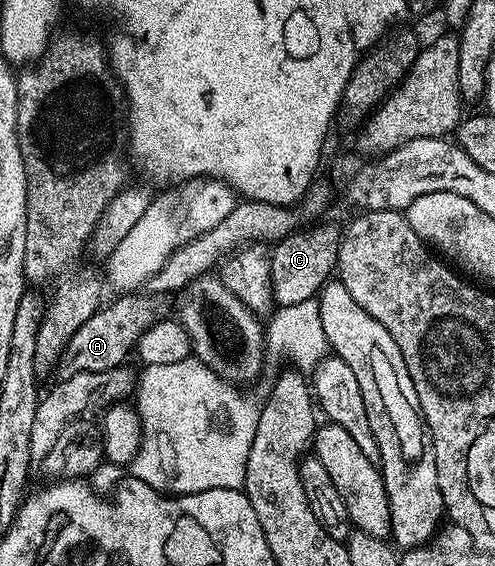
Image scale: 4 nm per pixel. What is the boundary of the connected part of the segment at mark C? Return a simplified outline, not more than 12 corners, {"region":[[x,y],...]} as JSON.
{"region":[[340,228],[295,231],[270,250],[274,303],[313,300],[338,267]]}

